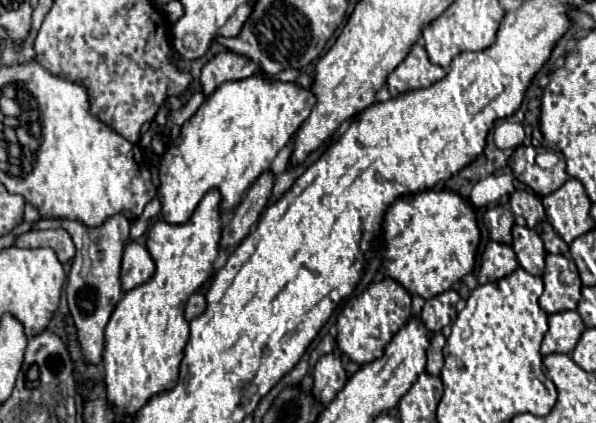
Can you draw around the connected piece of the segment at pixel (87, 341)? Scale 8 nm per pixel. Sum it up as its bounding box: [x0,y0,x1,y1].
[62,215,130,365]

